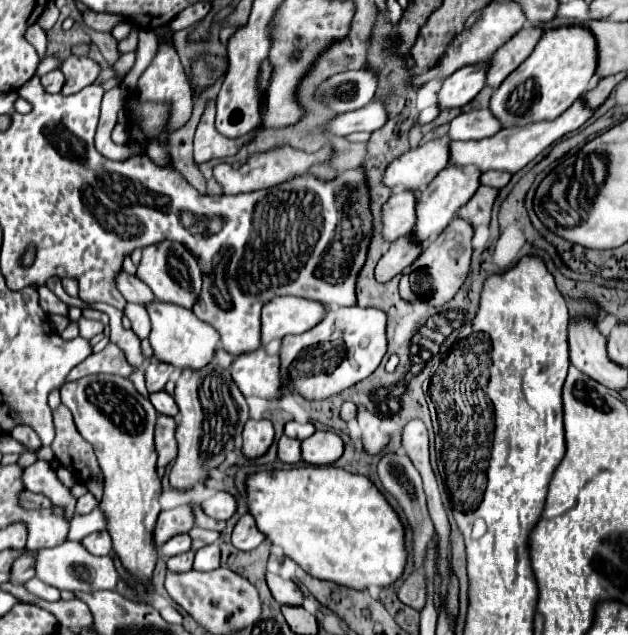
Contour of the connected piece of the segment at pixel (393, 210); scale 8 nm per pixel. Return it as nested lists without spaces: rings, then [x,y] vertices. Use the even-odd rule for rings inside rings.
[[[399,190],[383,204],[381,220],[385,242],[395,242],[411,232],[411,226],[415,226],[415,202],[417,198],[413,192]]]

